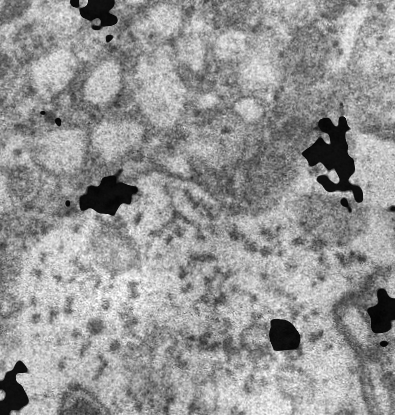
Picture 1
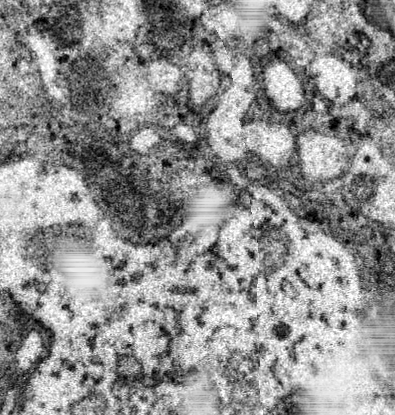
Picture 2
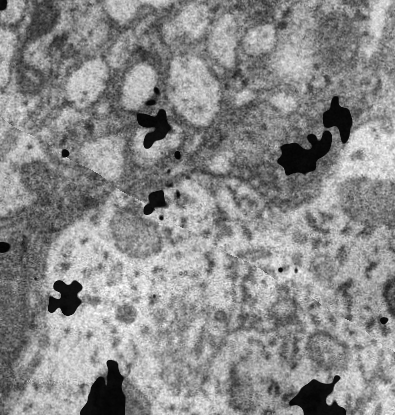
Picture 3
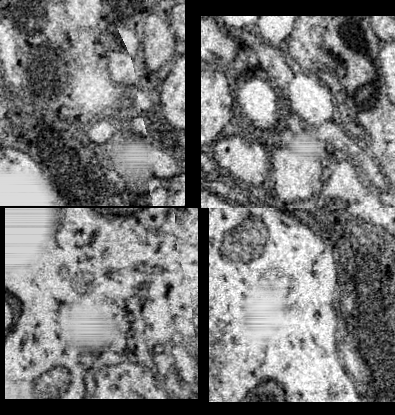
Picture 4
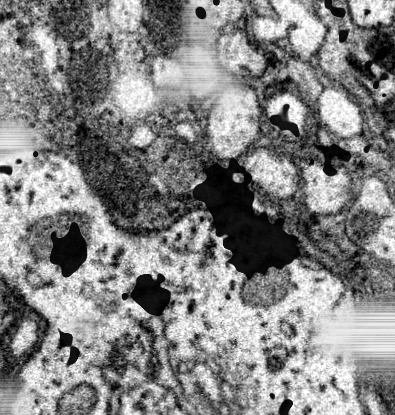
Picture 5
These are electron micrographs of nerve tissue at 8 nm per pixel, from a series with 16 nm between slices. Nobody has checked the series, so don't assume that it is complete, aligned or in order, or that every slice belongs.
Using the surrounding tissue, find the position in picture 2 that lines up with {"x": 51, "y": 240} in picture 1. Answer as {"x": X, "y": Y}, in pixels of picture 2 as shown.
{"x": 330, "y": 246}

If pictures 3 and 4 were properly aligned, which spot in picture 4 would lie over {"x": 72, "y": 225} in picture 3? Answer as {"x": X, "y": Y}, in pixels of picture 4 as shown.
{"x": 307, "y": 232}

